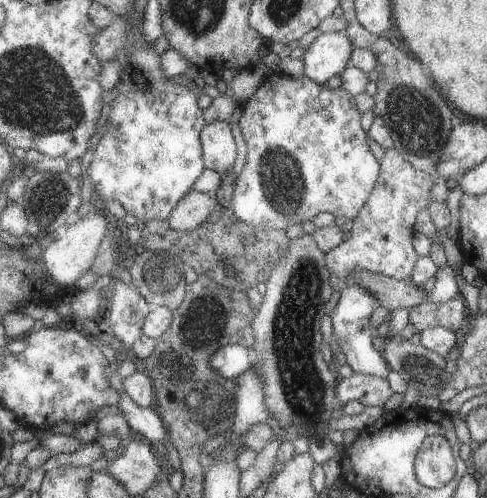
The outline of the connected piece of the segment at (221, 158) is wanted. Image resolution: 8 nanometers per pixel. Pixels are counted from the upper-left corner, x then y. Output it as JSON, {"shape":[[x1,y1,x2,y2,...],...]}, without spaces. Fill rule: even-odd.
{"shape":[[228,121,205,122,199,134,203,166,223,176,235,158,235,143]]}

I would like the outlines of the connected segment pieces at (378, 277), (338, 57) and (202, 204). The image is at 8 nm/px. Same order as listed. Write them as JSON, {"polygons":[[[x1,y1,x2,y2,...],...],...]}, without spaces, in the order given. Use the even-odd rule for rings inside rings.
{"polygons":[[[355,268,355,270,349,270,347,276,345,276,345,285,349,286,349,284,351,284,351,286,355,284,355,286,363,288,367,294,371,292,373,298,379,302,379,305,389,311,402,308,408,309,414,306,419,306,419,304,425,302,425,289,415,286,408,279,389,278,382,274,367,272,366,270]],[[333,31,317,36,304,49,304,54,301,58,303,60,303,77,308,78,311,82,324,85,329,78,339,74,347,66,351,52,353,52,353,46,349,42,349,38,345,36,344,31]],[[189,190,167,216,169,228,176,231,195,230,215,208,215,199,212,195]]]}

